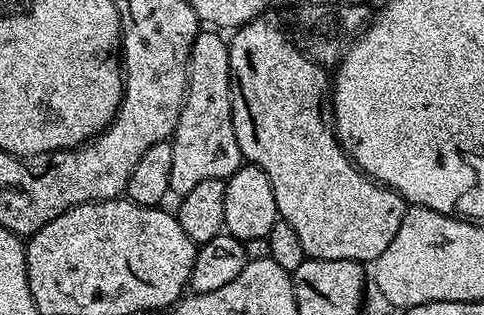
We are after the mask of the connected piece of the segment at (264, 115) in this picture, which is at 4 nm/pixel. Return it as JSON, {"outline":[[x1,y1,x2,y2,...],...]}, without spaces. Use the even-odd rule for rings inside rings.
{"outline":[[266,19,250,20,228,40,232,126,236,130,236,142,240,142,243,161,255,164,268,174,272,194,276,194,278,215,292,226,292,230,296,230,306,257,312,260,372,262,380,258,380,254,388,250,392,238,396,238,396,230,400,230,400,222,404,222,408,207,406,199,386,185,370,179,346,157,346,152,338,145,338,137,328,115,332,80,327,69,311,60,287,29,285,32,276,21]]}

